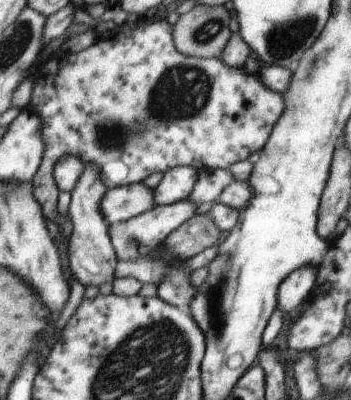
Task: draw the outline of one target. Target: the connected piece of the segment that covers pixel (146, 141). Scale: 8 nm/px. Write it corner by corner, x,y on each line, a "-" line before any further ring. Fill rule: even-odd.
149,16
142,19
138,19
135,22
129,24
125,30
116,30
107,39
97,39
87,48
76,52
57,52
47,59
38,62
37,68
42,70
53,69
58,73
58,84
55,84
55,80
46,80
44,86
45,96
48,97
52,104
49,105
49,112
44,114
44,120
42,120
42,142
45,142
45,154
42,157
42,162
38,165
38,170
31,181
31,187
34,197
38,200
41,206
42,214
45,220
52,220
57,228
61,231
63,236
62,244
67,247
69,244
69,236
71,235
72,223
68,215
56,215
54,210
54,180
53,180
53,166
62,157
66,156
79,156
84,165
94,165
98,171
101,181
104,183
107,189
114,188
114,186
126,186
126,184
139,183
144,180
146,176
152,174
152,172
161,172
164,174
167,170
173,169
177,166
191,166
195,167
198,172
203,170
214,169
227,169
230,164
238,162
239,160
246,160
252,152
258,152
265,146
265,142
268,141
269,134
272,133
273,126
278,120
278,116
282,114
284,106
282,106
282,96
276,94
274,90
267,89
262,84
259,78
258,70
253,73
247,73
244,68
230,68
221,61
220,57
189,57
182,54
181,51
174,46
173,43
173,26
164,19
156,19
155,21
149,21

